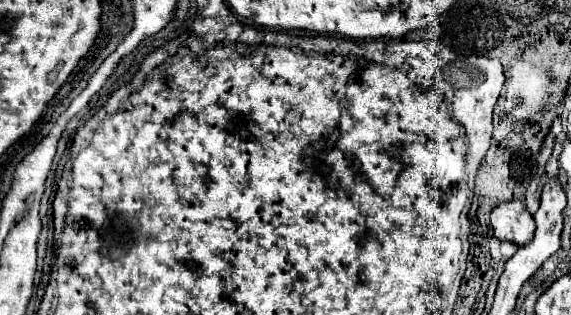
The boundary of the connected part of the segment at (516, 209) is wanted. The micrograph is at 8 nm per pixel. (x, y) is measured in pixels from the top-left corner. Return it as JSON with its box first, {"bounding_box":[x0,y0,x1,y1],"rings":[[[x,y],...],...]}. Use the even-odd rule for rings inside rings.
{"bounding_box":[491,199,535,245],"rings":[[[515,199],[509,203],[501,203],[491,211],[491,229],[493,235],[501,241],[525,245],[535,233],[535,221],[525,203]]]}

